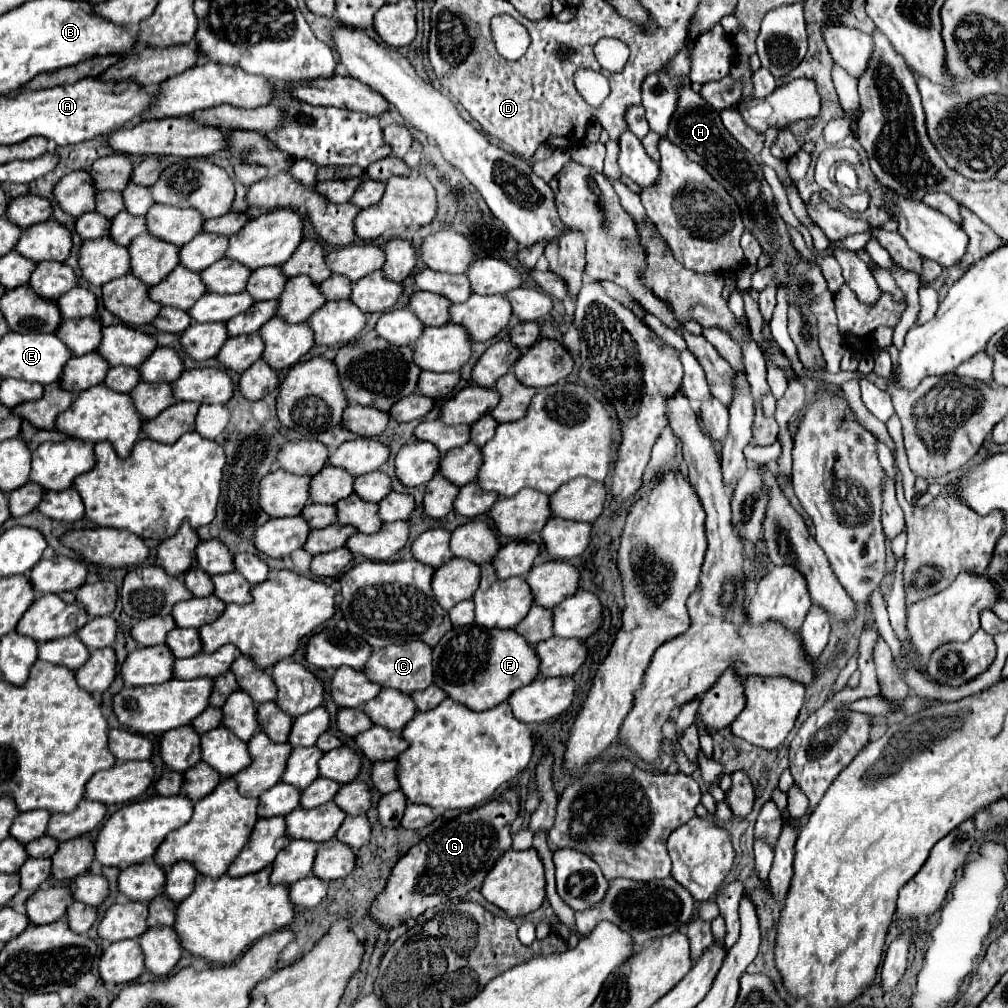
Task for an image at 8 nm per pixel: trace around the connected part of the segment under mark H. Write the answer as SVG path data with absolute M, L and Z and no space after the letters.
M688 88L680 90L678 110L672 116L670 130L668 130L666 138L672 144L680 146L688 154L688 158L692 158L694 162L704 166L712 174L712 178L716 178L716 182L726 186L726 190L736 198L736 202L740 202L740 210L744 214L746 230L750 230L760 240L762 250L772 256L772 266L768 266L764 270L756 270L752 274L752 290L764 290L766 284L772 278L776 278L778 286L782 286L782 284L788 286L788 304L790 304L790 308L788 308L788 332L790 332L790 338L794 340L794 344L798 348L800 362L810 370L814 370L816 366L824 366L824 358L822 358L822 352L818 348L816 318L806 310L806 306L818 294L822 294L826 290L826 280L824 280L818 266L808 270L808 274L804 274L802 272L804 262L802 260L796 262L796 250L790 242L788 224L776 212L776 206L774 206L774 200L772 200L772 190L770 190L768 182L764 182L764 174L762 174L762 168L758 166L756 158L748 150L744 150L724 130L724 126L720 122L720 114L716 110L712 110L700 98L700 94L696 94L694 90L688 90Z

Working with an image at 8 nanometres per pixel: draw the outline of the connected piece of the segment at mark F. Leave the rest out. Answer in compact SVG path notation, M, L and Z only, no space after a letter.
M484 628L484 638L488 638L488 666L484 666L484 674L480 674L480 682L476 682L476 686L452 686L452 682L440 682L440 688L448 694L448 698L476 712L488 710L504 702L508 698L508 692L532 682L538 674L538 664L540 664L536 662L536 654L532 654L532 646L514 630Z

